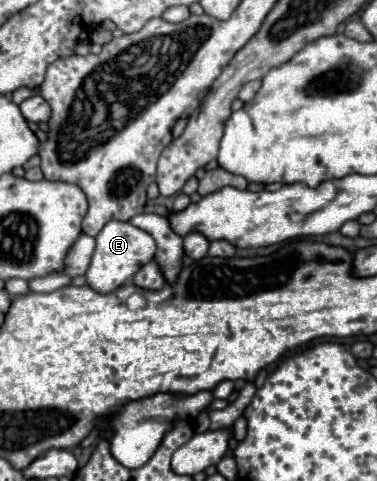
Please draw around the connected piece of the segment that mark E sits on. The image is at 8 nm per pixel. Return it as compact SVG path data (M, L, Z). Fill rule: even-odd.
M116 219L108 221L102 227L102 231L96 235L96 249L92 255L92 263L86 271L88 285L98 293L112 293L120 285L128 283L142 265L152 261L154 253L156 253L156 243L150 233L134 227L132 223L124 223Z

